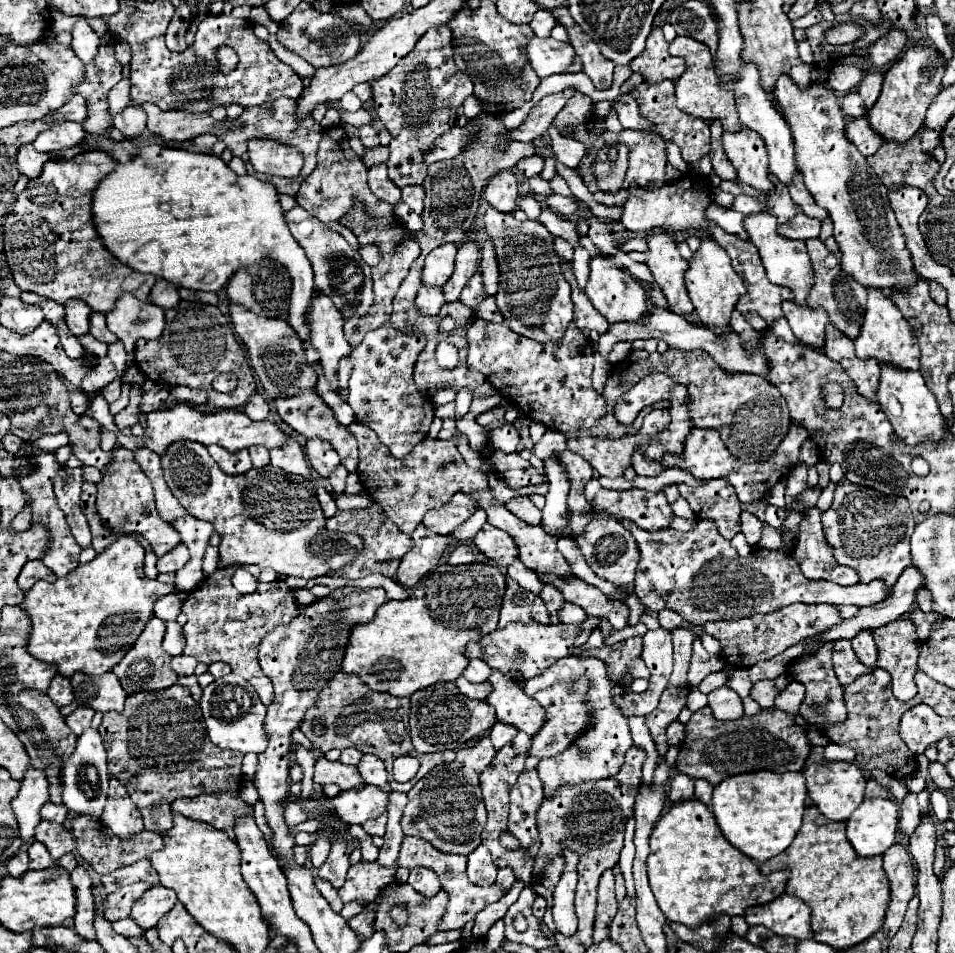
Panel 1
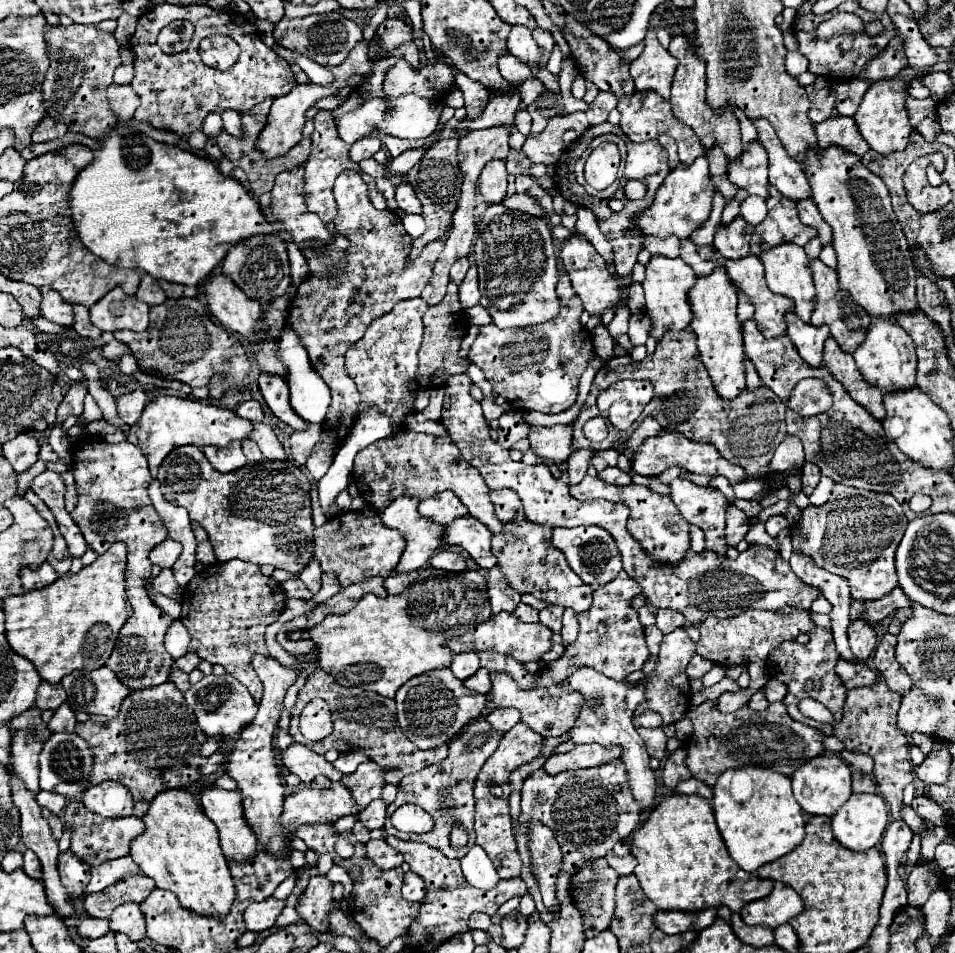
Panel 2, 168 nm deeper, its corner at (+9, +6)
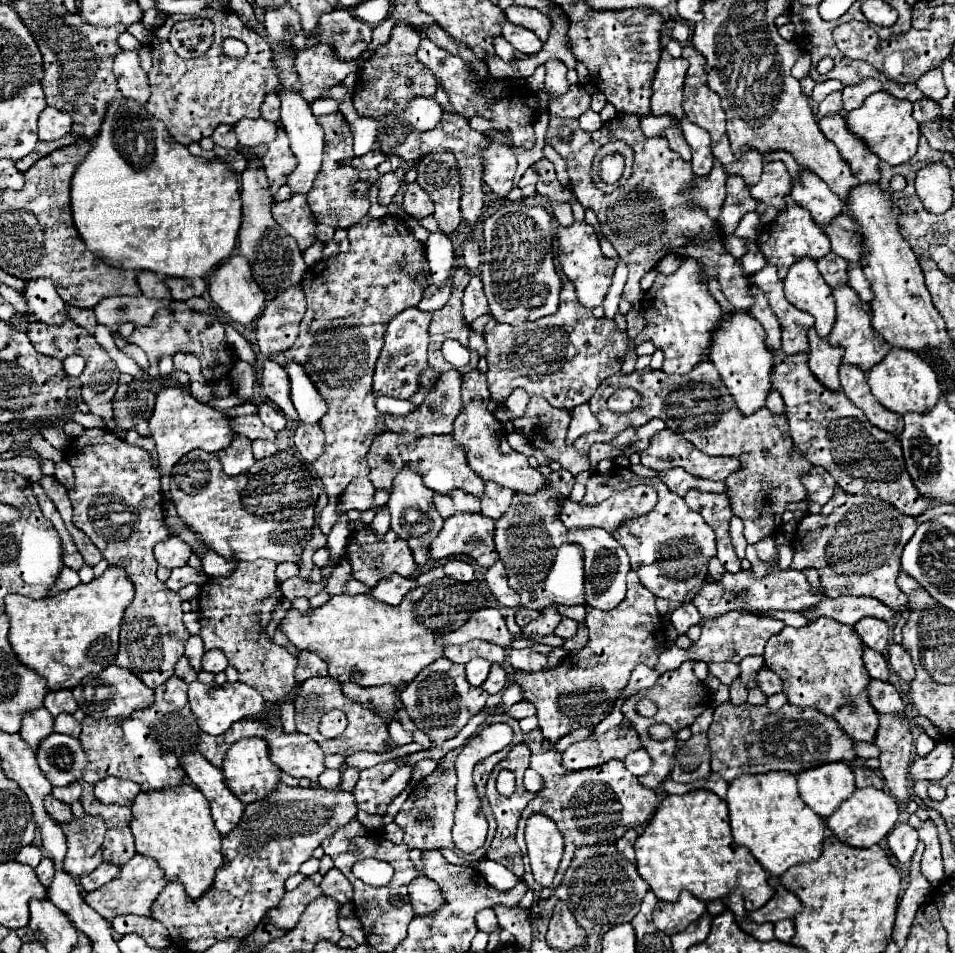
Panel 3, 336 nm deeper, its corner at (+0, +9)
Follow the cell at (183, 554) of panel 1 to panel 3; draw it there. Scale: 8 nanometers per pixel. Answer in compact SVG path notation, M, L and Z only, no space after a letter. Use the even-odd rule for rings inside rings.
M171 536L169 540L159 542L155 546L155 558L159 566L165 566L165 568L179 568L187 564L189 556L191 556L191 546L183 542L179 536Z

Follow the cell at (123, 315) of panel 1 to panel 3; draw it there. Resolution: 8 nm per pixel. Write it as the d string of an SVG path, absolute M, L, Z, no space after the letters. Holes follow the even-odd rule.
M109 296L99 302L93 312L99 324L117 328L125 322L147 326L151 324L155 312L167 306L171 300L151 300L145 296Z

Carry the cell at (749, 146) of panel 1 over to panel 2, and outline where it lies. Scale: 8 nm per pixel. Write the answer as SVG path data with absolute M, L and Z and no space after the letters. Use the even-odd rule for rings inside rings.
M752 143L740 159L730 161L728 179L750 195L758 195L762 199L768 197L768 153L760 143Z

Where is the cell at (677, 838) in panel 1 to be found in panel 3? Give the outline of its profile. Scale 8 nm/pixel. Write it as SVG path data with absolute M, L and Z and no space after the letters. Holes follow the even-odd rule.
M691 790L683 796L667 796L651 822L635 842L637 872L647 880L659 900L677 902L681 890L689 890L703 902L723 900L739 892L747 912L767 904L775 888L767 882L767 872L755 862L747 848L733 842L725 800L709 790Z

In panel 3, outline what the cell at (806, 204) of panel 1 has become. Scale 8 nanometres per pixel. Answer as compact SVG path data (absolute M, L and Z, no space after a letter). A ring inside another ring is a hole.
M835 216L827 226L823 226L825 234L831 238L831 252L837 256L859 262L859 238L855 238L855 224L845 216Z

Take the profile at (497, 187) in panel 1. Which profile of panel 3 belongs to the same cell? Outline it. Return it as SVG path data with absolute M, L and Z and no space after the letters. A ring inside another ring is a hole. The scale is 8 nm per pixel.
M491 142L491 146L483 152L485 158L485 172L483 172L483 182L497 194L497 196L507 196L509 190L513 188L513 178L517 170L517 160L515 154L511 152L509 146Z

